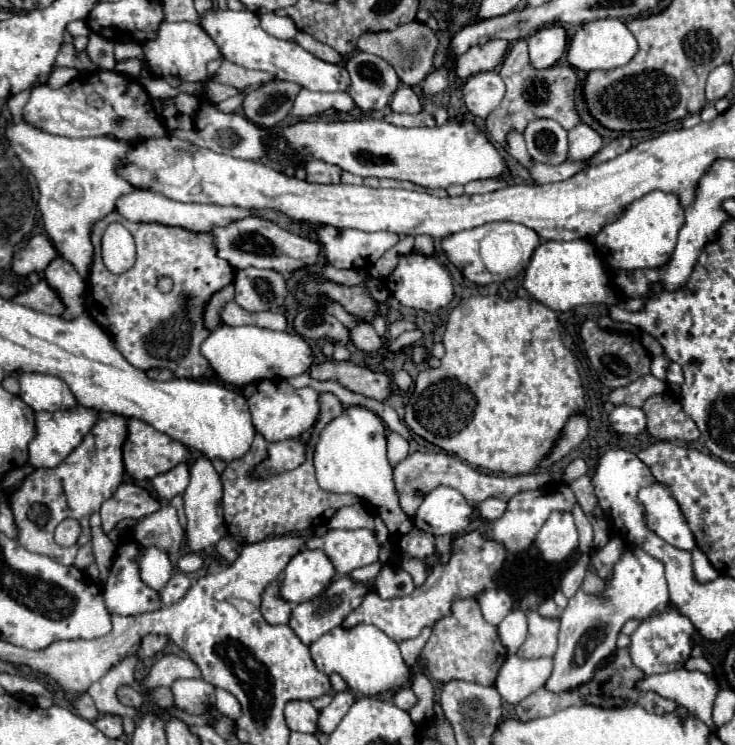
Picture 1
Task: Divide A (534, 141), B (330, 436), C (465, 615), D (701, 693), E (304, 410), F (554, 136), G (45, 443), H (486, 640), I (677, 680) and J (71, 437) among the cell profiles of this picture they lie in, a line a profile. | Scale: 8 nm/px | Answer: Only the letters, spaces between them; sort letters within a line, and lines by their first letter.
A F
B
C H
D I
E
G J

